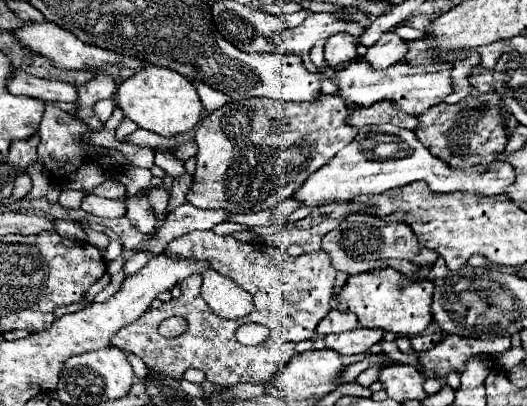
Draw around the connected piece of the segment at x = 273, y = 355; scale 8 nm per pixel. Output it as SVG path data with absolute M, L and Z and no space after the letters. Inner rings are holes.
M196 230L172 240L164 252L168 252L170 256L194 256L198 260L208 260L216 272L234 280L254 298L254 310L246 318L218 318L200 296L202 276L192 274L184 282L180 282L180 298L164 302L158 310L146 310L134 324L122 328L110 340L112 346L140 356L150 370L168 374L172 378L180 380L184 370L198 368L212 384L218 386L234 386L240 382L268 382L290 360L290 356L294 354L294 346L300 340L312 338L316 334L318 322L332 308L330 302L334 294L336 270L332 268L328 254L322 250L302 256L288 256L286 250L276 246L264 246L258 242L244 244L234 240L232 236L220 236L212 230ZM170 316L180 316L188 322L184 334L174 338L160 336L158 324ZM244 322L258 322L268 326L268 340L258 346L240 344L234 332Z

